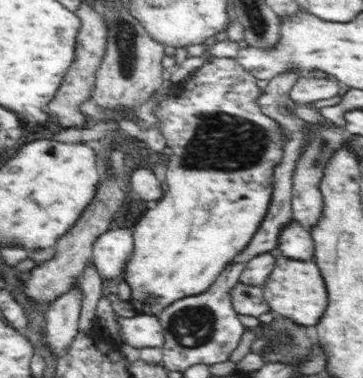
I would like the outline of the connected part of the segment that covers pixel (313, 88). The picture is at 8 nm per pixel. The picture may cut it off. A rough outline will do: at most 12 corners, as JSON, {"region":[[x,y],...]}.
{"region":[[310,74],[297,79],[289,96],[298,104],[333,98],[340,81]]}

